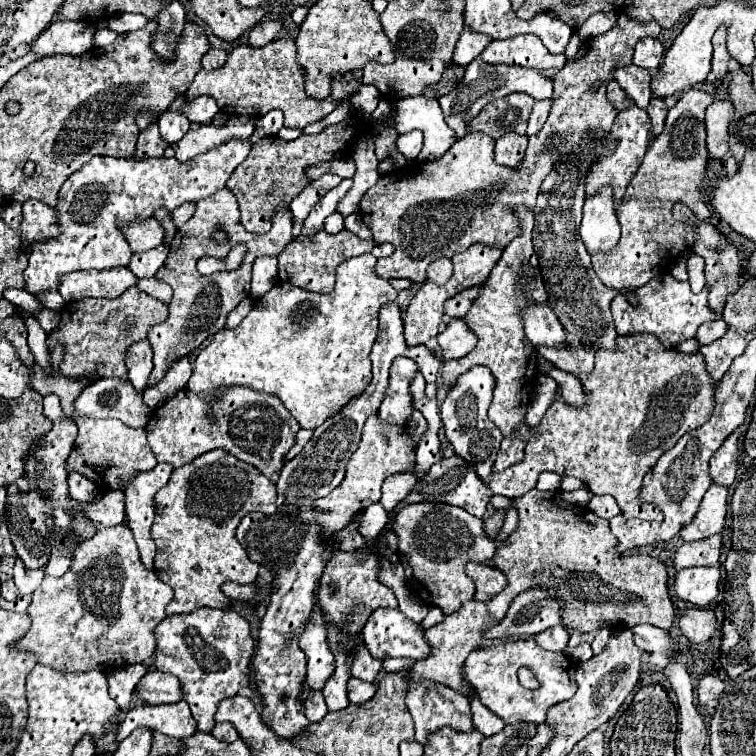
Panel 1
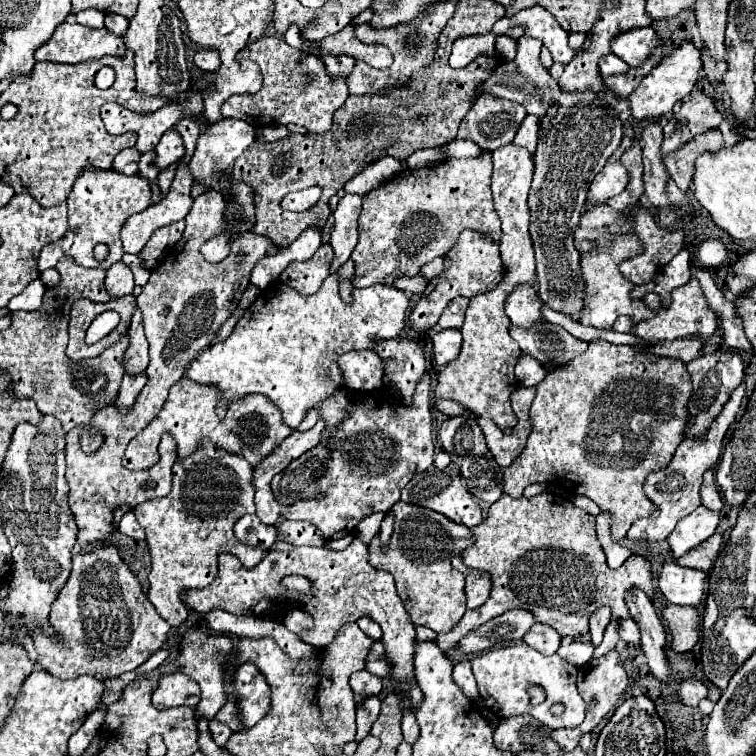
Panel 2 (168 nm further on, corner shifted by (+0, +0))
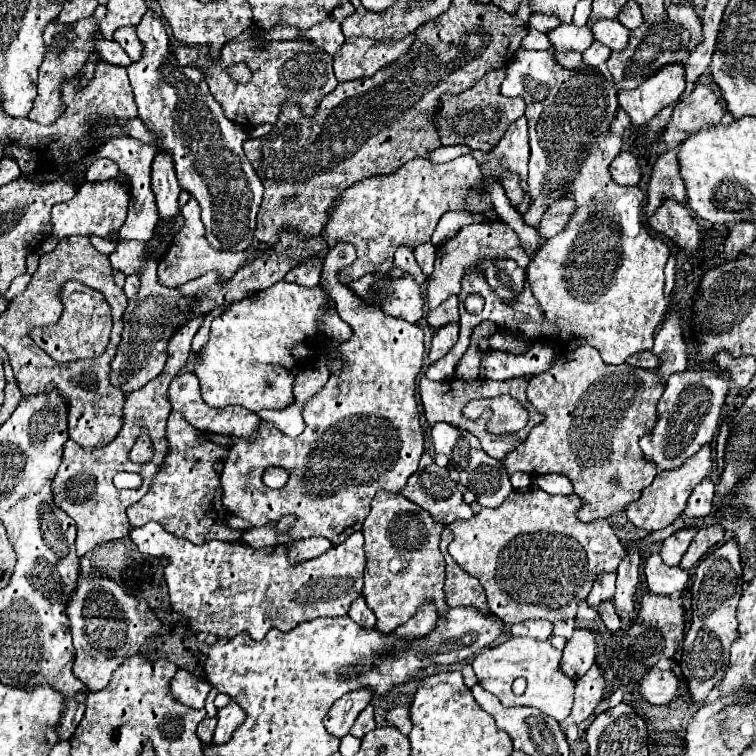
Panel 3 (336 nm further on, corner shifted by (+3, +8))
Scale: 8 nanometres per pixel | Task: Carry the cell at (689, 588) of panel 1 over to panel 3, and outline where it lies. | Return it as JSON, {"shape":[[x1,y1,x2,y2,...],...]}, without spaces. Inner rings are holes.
{"shape":[[650,555,646,559,644,575,648,591,656,595,680,595,690,583,690,573,686,569,666,565,660,555]]}

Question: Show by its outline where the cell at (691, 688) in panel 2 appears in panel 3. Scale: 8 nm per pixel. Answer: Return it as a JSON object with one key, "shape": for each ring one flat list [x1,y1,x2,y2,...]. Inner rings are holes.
{"shape":[[650,671,640,681,638,691,652,705,668,705,678,697,680,687,682,687,680,677,676,677,672,671]]}

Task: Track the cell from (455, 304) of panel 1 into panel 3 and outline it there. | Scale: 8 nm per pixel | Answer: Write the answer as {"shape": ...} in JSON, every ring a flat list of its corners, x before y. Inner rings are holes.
{"shape":[[448,297,448,301,444,301,444,305,440,305,434,311,428,311,428,325,438,329,446,323,456,323,460,321,460,313,458,313,458,297]]}

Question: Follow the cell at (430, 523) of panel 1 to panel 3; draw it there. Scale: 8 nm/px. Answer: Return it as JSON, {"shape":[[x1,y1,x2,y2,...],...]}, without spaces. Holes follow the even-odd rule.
{"shape":[[380,491,372,499,370,515,364,519,364,599,376,615,376,629,380,633,392,633,398,625,404,625,422,605,434,603,440,617,448,613,444,597,444,557,440,553,440,535,446,525,436,521,422,507,412,503,400,493]]}

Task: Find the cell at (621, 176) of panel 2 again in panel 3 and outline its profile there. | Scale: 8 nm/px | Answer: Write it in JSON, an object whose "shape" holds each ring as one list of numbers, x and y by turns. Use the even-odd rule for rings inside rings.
{"shape":[[628,151,620,153,610,165,610,175,620,185,638,185,640,167,636,163,636,157,632,153,628,153]]}

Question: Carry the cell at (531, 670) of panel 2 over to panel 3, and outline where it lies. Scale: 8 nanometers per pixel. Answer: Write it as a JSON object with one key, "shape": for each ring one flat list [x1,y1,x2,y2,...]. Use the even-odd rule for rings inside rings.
{"shape":[[512,636,496,647,480,651,472,659,472,667,474,667,476,677,480,673,478,683,486,691,490,691,492,695,496,695,504,707,528,705,528,707,540,709,544,715,548,715,548,717,552,717,556,721,562,721,572,711,572,703,574,703,574,681,562,671,558,655,562,657,562,651,556,649,556,647,552,647,550,641,544,641,542,643,542,641,536,641,536,639,529,637],[519,677,524,677,528,681,526,693,522,697,516,697,512,691,513,681]]}

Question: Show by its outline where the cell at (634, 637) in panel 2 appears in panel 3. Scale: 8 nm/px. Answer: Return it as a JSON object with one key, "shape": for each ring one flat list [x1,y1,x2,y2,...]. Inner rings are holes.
{"shape":[[606,601,604,605,600,605,600,607,598,607,598,613,600,613,604,625,606,625,610,631,618,631,618,629,620,629,620,617,618,617,612,601]]}

